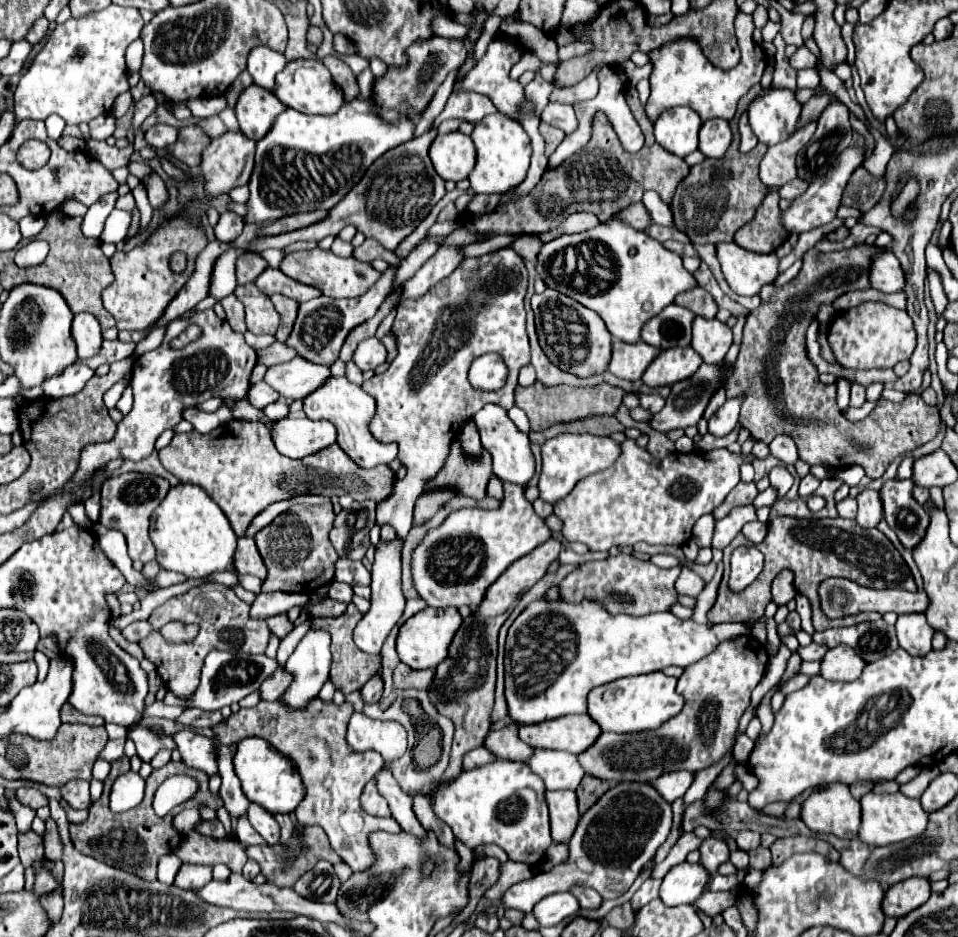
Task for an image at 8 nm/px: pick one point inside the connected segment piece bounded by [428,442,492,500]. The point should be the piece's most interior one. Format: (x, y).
(468, 476)

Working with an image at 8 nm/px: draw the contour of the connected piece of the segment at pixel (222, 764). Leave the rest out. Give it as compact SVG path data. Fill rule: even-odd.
M216 744L216 750L218 750L218 772L220 772L220 778L222 778L220 798L224 802L224 808L230 814L230 818L238 820L238 818L246 816L250 802L248 802L248 798L244 796L244 792L240 788L238 776L234 774L230 748L222 746L222 744Z

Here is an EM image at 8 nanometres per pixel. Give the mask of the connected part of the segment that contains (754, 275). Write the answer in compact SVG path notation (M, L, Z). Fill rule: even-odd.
M718 242L716 254L730 288L740 296L754 296L764 284L772 284L778 276L778 258L768 260L734 242Z

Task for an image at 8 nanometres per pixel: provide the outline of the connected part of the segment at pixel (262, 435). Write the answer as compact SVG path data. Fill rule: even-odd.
M230 420L226 426L218 426L210 434L200 434L196 430L174 434L172 442L160 450L160 462L182 484L198 484L210 492L228 516L236 536L244 536L252 520L274 502L302 494L322 494L328 498L350 494L362 502L368 498L380 502L390 494L394 478L388 466L376 466L370 470L354 466L354 462L342 454L338 444L332 444L310 458L286 458L284 454L278 454L270 426L246 420Z

